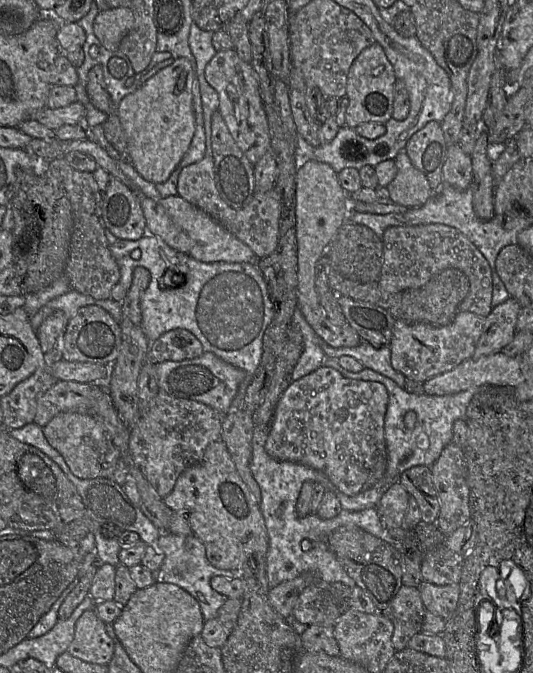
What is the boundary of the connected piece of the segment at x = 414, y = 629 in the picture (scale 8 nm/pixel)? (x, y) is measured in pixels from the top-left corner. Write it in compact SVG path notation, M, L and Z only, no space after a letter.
M403 584L389 605L379 612L394 625L391 643L396 652L407 647L409 640L422 632L425 608L417 587Z

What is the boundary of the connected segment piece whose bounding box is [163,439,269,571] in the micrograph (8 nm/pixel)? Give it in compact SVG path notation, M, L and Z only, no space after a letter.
M221 439L211 443L201 460L178 477L173 490L163 498L163 502L173 512L186 518L192 533L204 544L206 558L213 567L227 571L242 571L249 566L249 559L253 556L267 556L268 534L259 504L239 476L231 455Z

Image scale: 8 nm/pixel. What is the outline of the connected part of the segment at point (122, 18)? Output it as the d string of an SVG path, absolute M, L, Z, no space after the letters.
M113 8L98 12L93 30L100 44L106 50L115 52L133 24L134 15L129 8Z

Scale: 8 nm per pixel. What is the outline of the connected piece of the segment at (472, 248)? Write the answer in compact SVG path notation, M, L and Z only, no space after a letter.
M424 224L415 226L390 226L383 235L383 264L378 280L381 298L388 298L405 290L418 289L424 286L434 275L448 268L462 271L469 279L470 289L465 299L460 303L459 310L469 311L486 317L492 310L492 272L487 259L479 249L459 230L443 224Z

